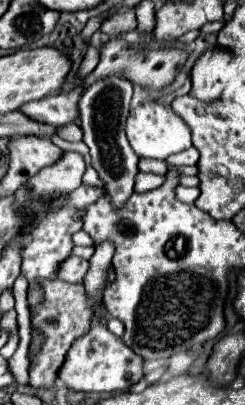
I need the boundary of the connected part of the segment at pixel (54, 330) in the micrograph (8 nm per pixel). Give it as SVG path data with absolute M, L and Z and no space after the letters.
M49 280L43 282L43 290L47 292L47 300L43 302L43 308L35 308L33 312L33 324L39 324L43 332L47 332L47 344L43 346L43 352L39 356L31 356L31 386L33 388L55 388L61 384L59 380L59 370L67 358L69 348L73 346L75 340L87 334L89 322L91 322L91 306L89 306L89 296L83 286L79 284L67 284L63 280Z

